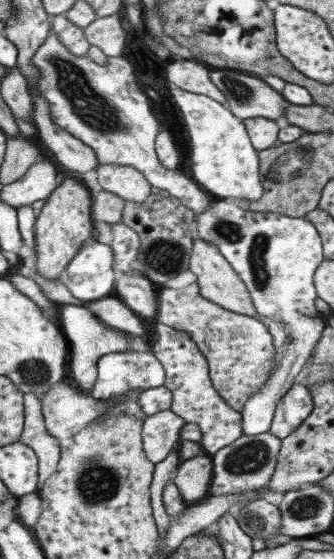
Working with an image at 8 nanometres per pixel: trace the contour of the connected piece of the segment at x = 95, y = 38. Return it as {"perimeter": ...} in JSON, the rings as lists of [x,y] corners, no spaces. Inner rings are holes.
{"perimeter":[[[123,16],[97,18],[90,27],[84,29],[91,45],[99,47],[106,56],[122,57],[126,46],[126,32],[122,26]]]}

